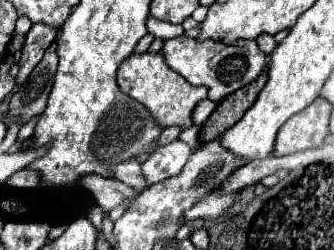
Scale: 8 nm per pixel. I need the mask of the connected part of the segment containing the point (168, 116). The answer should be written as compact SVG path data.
M131 53L117 69L117 85L133 99L139 103L145 103L145 107L151 111L151 115L163 125L181 125L181 127L191 127L191 111L197 105L197 101L207 97L205 87L189 87L187 81L173 71L167 63L165 57L159 53Z

